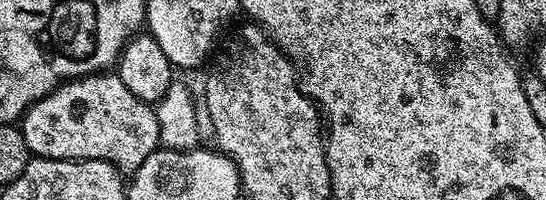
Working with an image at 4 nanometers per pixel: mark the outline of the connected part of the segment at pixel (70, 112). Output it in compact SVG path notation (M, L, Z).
M115 72L94 73L75 81L65 81L50 95L38 99L24 112L18 128L26 139L29 154L59 161L108 161L121 171L134 171L160 145L156 110L138 99Z

